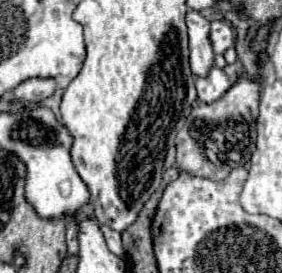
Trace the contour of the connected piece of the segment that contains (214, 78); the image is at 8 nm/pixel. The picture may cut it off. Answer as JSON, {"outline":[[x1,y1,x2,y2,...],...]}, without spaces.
{"outline":[[213,65,207,77,195,77,195,87,197,87,199,99,205,103,211,103,213,99,219,99,231,87,231,81,219,67]]}

